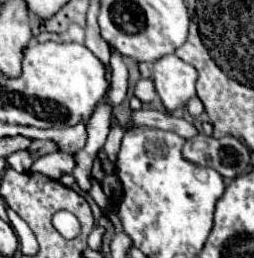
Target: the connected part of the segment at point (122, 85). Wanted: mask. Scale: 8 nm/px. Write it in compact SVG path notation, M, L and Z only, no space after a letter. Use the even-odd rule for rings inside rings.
M119 52L111 54L111 70L113 70L113 80L111 80L111 102L113 106L121 104L127 96L127 66L123 64Z

